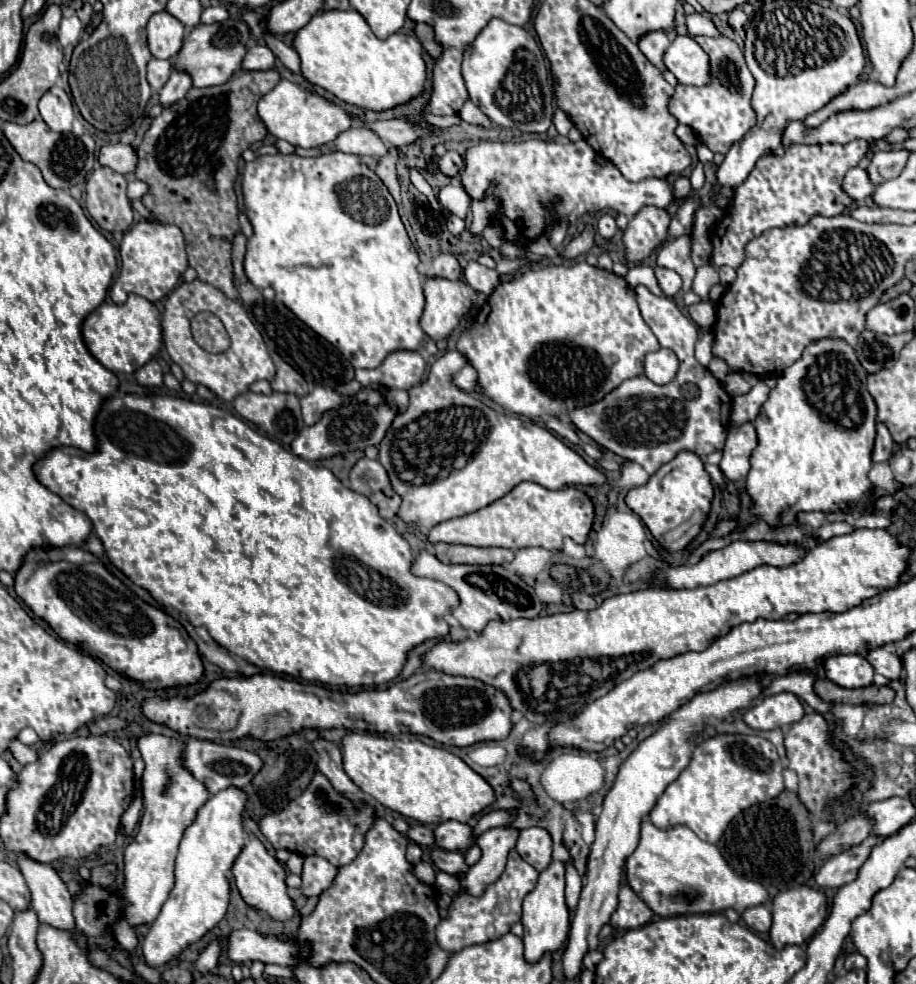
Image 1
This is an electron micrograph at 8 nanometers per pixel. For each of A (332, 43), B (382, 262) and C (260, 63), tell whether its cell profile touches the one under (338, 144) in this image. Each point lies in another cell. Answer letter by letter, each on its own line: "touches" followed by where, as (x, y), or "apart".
A: apart
B: touches (345, 152)
C: apart

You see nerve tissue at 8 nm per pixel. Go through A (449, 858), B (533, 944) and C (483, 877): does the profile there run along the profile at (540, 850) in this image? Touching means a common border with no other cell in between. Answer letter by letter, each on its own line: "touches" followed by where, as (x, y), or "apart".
A: apart
B: touches (547, 867)
C: touches (516, 840)

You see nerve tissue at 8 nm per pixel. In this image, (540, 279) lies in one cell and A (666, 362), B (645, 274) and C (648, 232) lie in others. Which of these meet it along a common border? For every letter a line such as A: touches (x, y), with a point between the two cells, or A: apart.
A: touches (644, 358)
B: touches (627, 282)
C: apart

